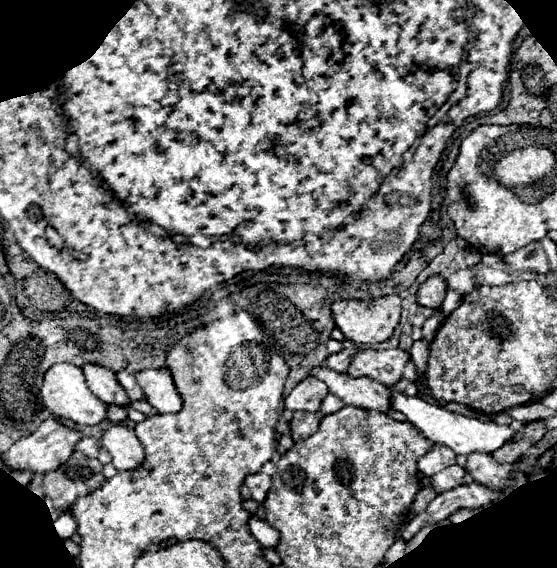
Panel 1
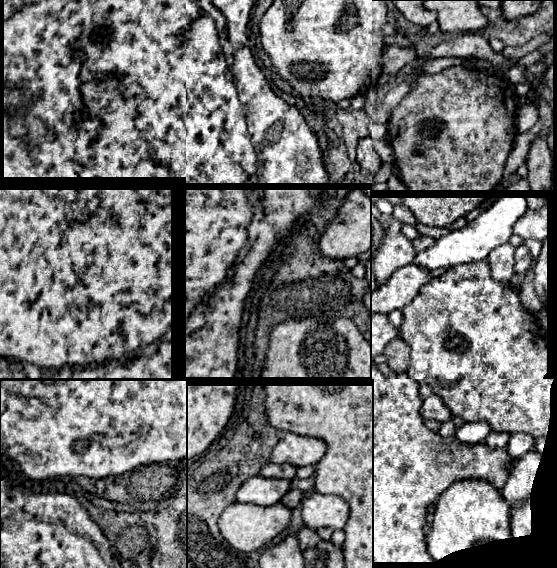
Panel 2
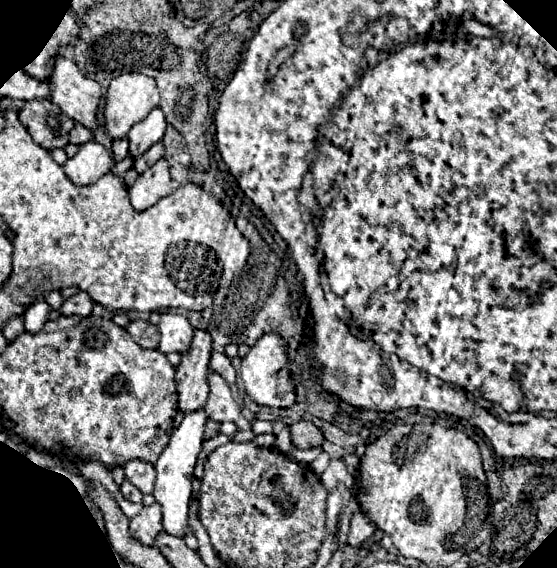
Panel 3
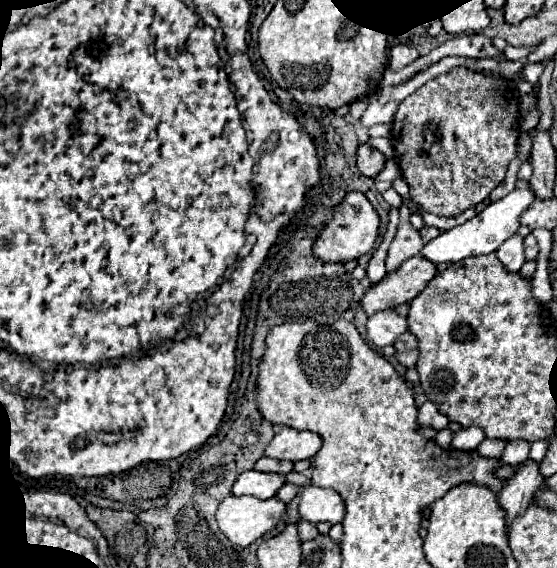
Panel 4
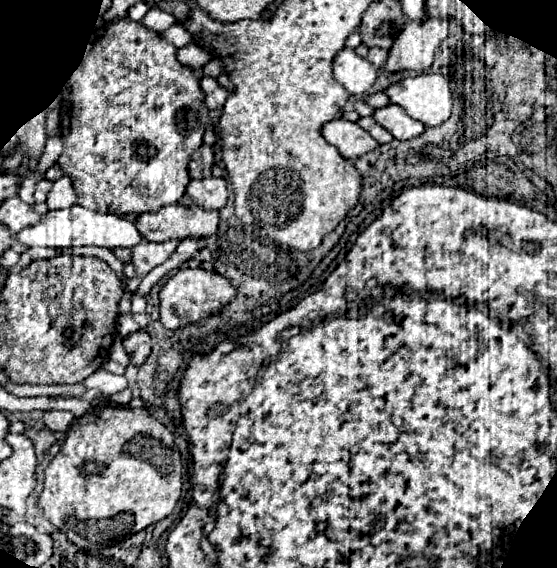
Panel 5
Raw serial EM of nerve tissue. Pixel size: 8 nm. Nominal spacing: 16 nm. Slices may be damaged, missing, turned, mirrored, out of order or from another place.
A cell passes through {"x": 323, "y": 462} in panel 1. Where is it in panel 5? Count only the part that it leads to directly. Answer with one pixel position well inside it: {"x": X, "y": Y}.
{"x": 133, "y": 115}

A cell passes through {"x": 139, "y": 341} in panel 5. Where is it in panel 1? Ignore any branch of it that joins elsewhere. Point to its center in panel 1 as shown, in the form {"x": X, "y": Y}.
{"x": 431, "y": 294}

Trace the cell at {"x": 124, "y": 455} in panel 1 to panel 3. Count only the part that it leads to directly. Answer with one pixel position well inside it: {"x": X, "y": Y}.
{"x": 91, "y": 160}

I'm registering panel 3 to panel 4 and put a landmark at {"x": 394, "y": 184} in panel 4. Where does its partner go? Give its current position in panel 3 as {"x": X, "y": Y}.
{"x": 272, "y": 437}

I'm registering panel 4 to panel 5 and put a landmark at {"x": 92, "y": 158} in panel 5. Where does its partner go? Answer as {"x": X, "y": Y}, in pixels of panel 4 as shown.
{"x": 503, "y": 300}

